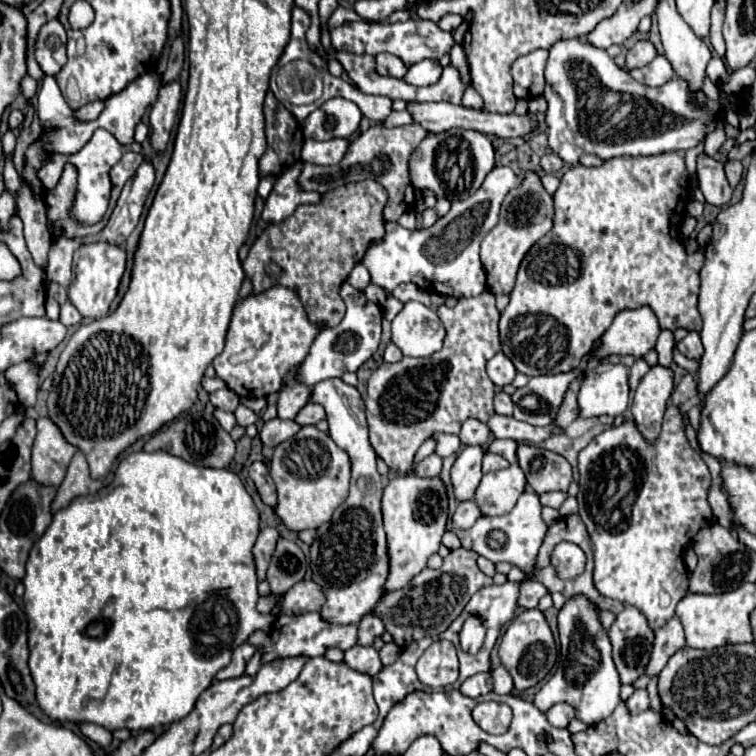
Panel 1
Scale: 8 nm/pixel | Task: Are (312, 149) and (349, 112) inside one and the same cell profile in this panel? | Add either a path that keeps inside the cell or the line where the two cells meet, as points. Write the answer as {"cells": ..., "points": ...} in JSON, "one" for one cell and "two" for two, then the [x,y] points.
{"cells":"two","points":[[304,139],[327,141],[333,140],[333,138],[344,138],[351,140]]}

